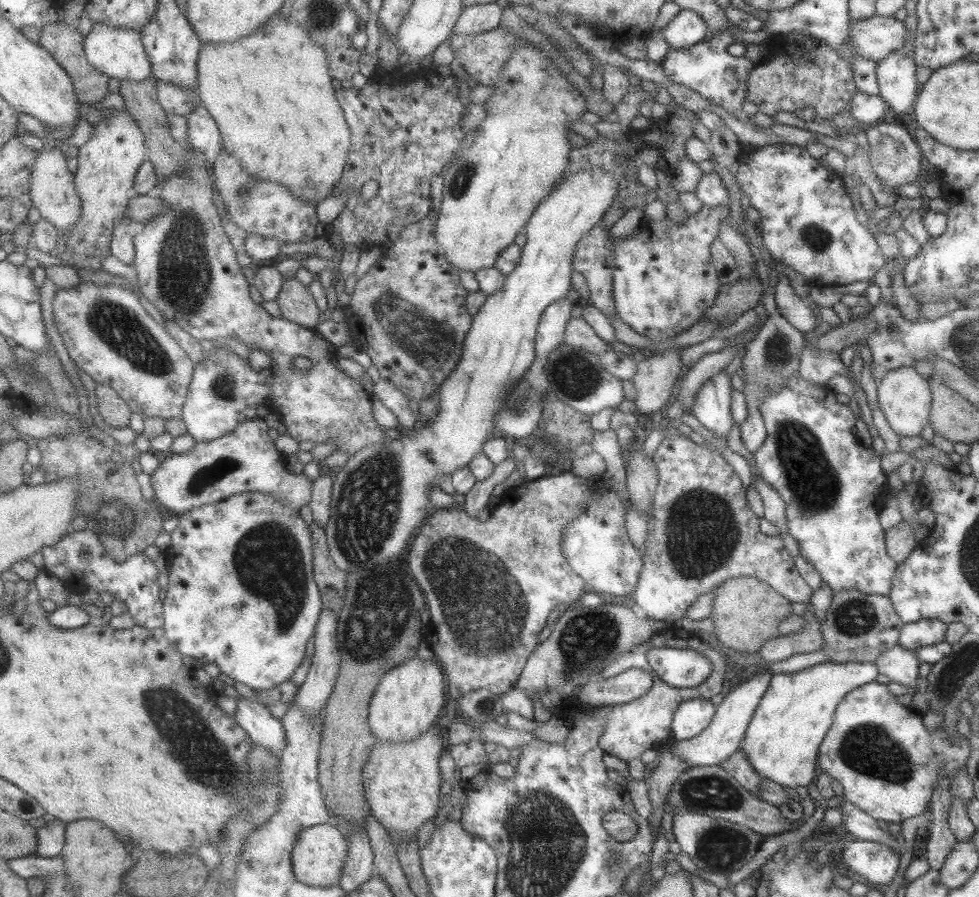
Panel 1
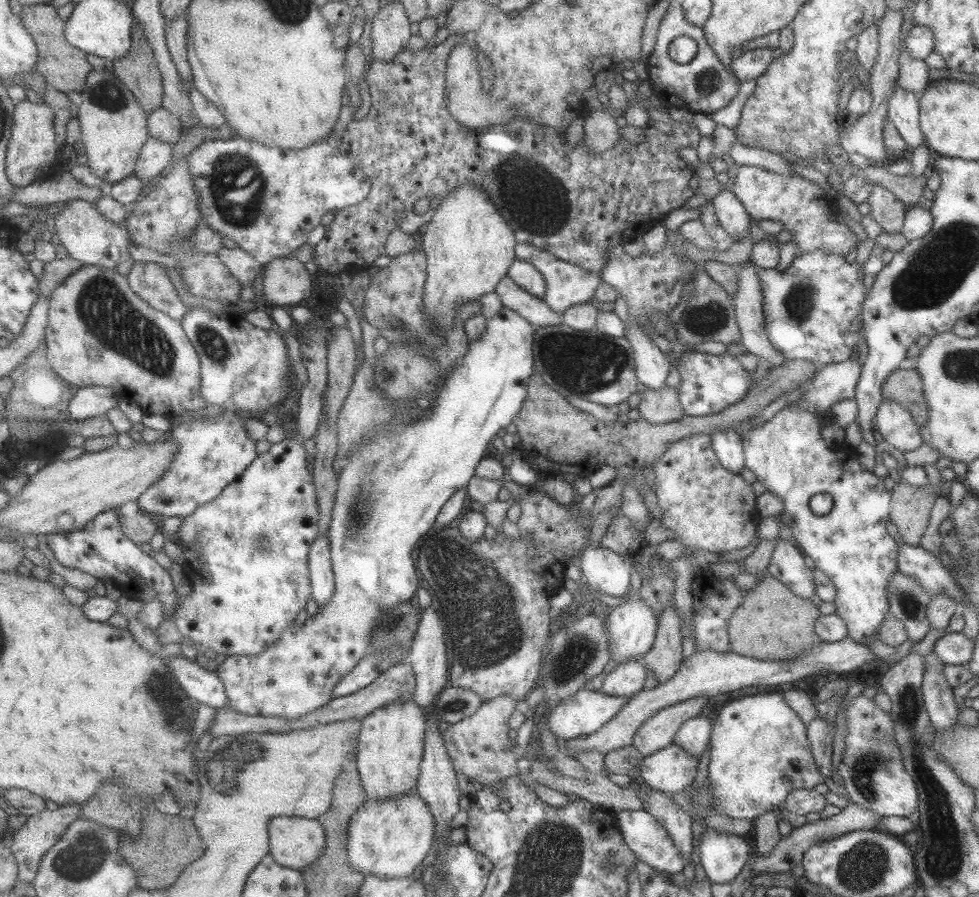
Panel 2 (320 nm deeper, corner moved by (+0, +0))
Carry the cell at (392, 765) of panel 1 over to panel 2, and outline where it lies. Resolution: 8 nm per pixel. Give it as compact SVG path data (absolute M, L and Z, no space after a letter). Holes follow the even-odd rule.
M404 792L392 798L363 801L350 816L347 830L347 863L363 877L401 879L409 877L431 850L435 826L418 793Z

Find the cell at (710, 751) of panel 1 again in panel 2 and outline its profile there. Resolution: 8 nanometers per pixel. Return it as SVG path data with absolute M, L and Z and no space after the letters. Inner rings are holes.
M671 744L653 754L644 756L638 766L638 774L652 789L673 794L681 792L688 784L692 784L698 760L699 757L687 754L682 748Z

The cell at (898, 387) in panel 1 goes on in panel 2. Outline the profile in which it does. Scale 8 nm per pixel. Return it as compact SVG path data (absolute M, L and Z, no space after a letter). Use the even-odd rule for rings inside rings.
M882 401L877 407L874 430L889 444L896 455L921 446L919 426L911 419L907 409L891 401Z

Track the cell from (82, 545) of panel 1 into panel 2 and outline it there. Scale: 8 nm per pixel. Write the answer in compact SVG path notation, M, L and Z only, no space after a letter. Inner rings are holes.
M117 509L98 514L80 530L48 534L47 547L52 549L57 560L67 568L78 568L121 586L133 584L133 596L137 600L149 602L153 599L161 599L166 606L166 616L175 608L179 594L175 590L175 582L169 574L169 569L163 569L161 564L143 552L140 545L126 535Z

